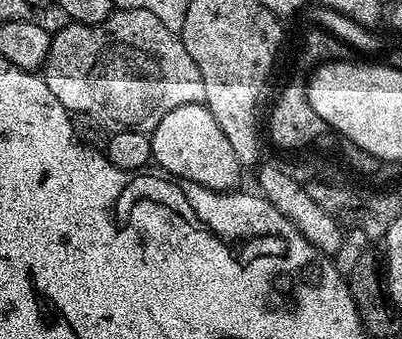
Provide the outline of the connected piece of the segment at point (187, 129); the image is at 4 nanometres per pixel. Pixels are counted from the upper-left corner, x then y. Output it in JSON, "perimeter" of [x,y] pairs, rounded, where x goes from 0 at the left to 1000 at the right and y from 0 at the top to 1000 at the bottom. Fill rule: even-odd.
{"perimeter":[[[510,304],[438,313],[438,324],[398,348],[371,407],[381,481],[393,481],[405,510],[530,566],[577,566],[600,546],[592,540],[607,516],[602,481],[587,466],[567,407],[557,407],[557,383],[547,383]]]}

